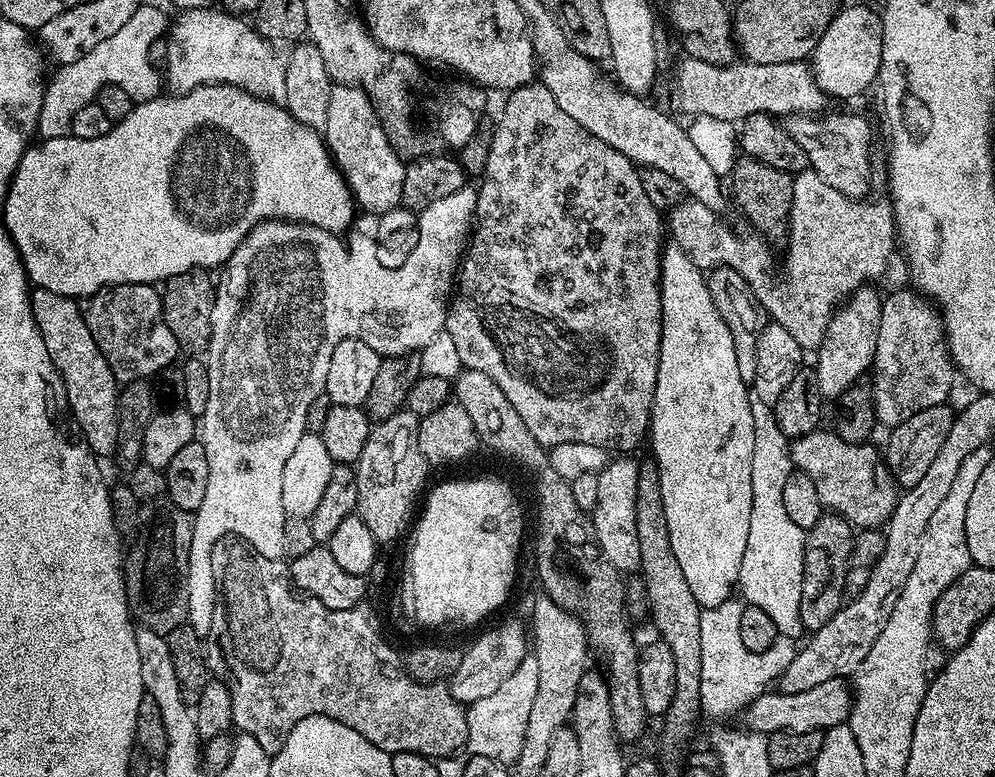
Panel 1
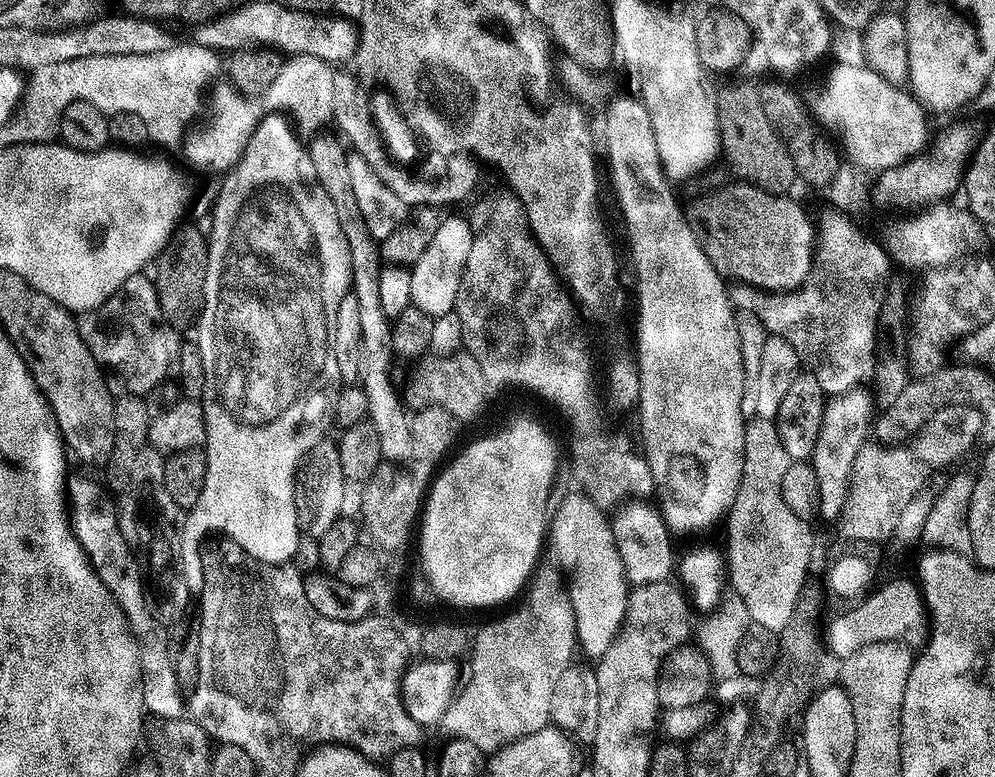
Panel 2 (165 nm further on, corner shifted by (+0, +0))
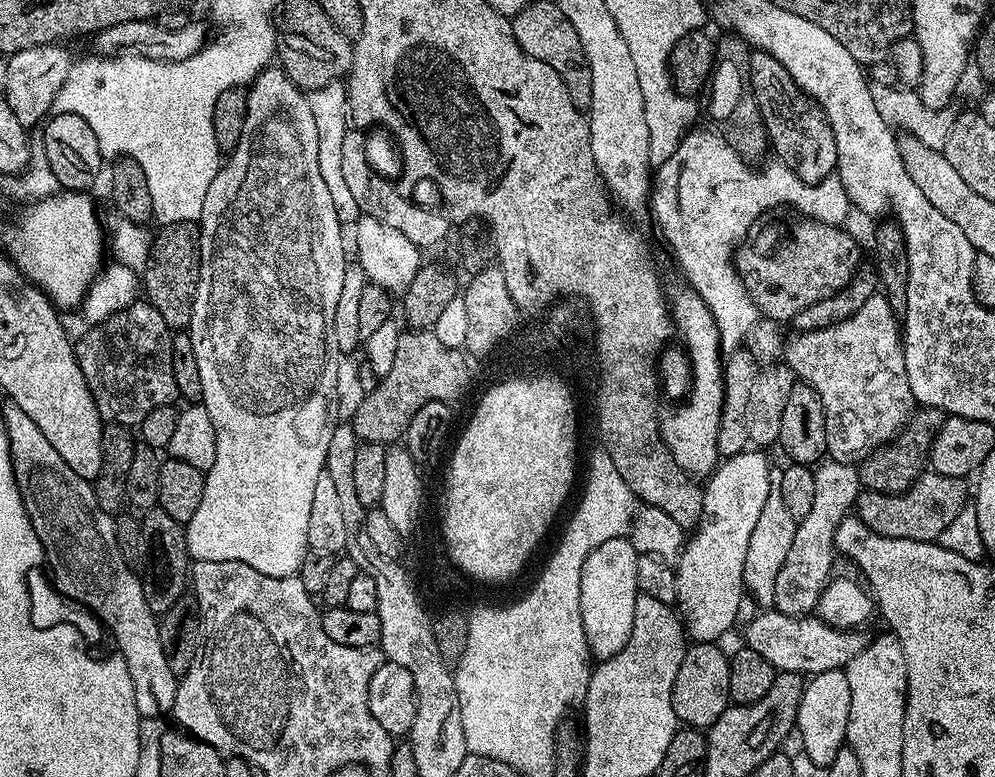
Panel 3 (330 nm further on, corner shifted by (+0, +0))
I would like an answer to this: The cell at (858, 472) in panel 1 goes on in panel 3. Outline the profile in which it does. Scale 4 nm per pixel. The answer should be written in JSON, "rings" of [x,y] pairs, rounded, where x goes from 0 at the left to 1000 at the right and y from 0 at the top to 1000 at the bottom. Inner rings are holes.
{"rings":[[[930,605],[910,633],[865,632],[858,654],[864,671],[884,690],[941,698],[944,696],[947,682],[951,682],[951,677],[955,677],[956,669],[963,663],[963,656],[967,656],[967,651],[974,647],[973,622],[967,613],[948,613]]]}

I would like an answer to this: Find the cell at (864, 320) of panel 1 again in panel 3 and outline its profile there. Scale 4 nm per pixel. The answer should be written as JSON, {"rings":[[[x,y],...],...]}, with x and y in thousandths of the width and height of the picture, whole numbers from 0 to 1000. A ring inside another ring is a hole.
{"rings":[[[832,589],[819,604],[819,610],[818,651],[801,673],[798,698],[794,698],[790,723],[786,723],[778,754],[778,782],[788,793],[810,793],[821,786],[824,766],[837,740],[836,719],[842,716],[838,687],[843,685],[844,673],[857,658],[862,642],[862,607],[856,597]]]}

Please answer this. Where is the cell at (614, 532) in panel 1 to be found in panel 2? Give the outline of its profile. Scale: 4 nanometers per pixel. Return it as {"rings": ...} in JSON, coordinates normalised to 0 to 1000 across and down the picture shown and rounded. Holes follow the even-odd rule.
{"rings":[[[655,646],[628,647],[618,660],[620,664],[616,663],[613,669],[617,698],[621,703],[621,713],[625,718],[627,743],[635,754],[665,749],[674,743],[675,734],[677,736],[677,721],[675,726],[676,686],[672,685],[667,665],[663,663],[662,653],[658,647],[651,647]]]}

